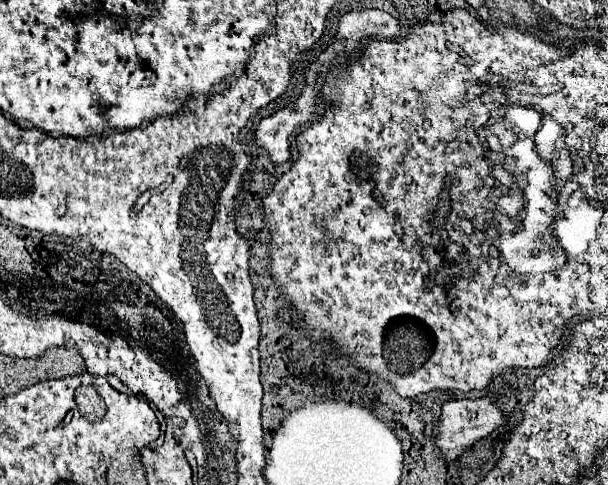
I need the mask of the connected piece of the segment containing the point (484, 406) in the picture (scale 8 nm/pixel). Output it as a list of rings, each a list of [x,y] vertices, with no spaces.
[[[479,398],[479,400],[451,400],[443,404],[439,430],[435,444],[441,450],[441,456],[445,462],[457,460],[467,448],[471,448],[475,442],[485,438],[489,432],[493,432],[497,426],[503,424],[503,414],[495,404],[497,398]]]

